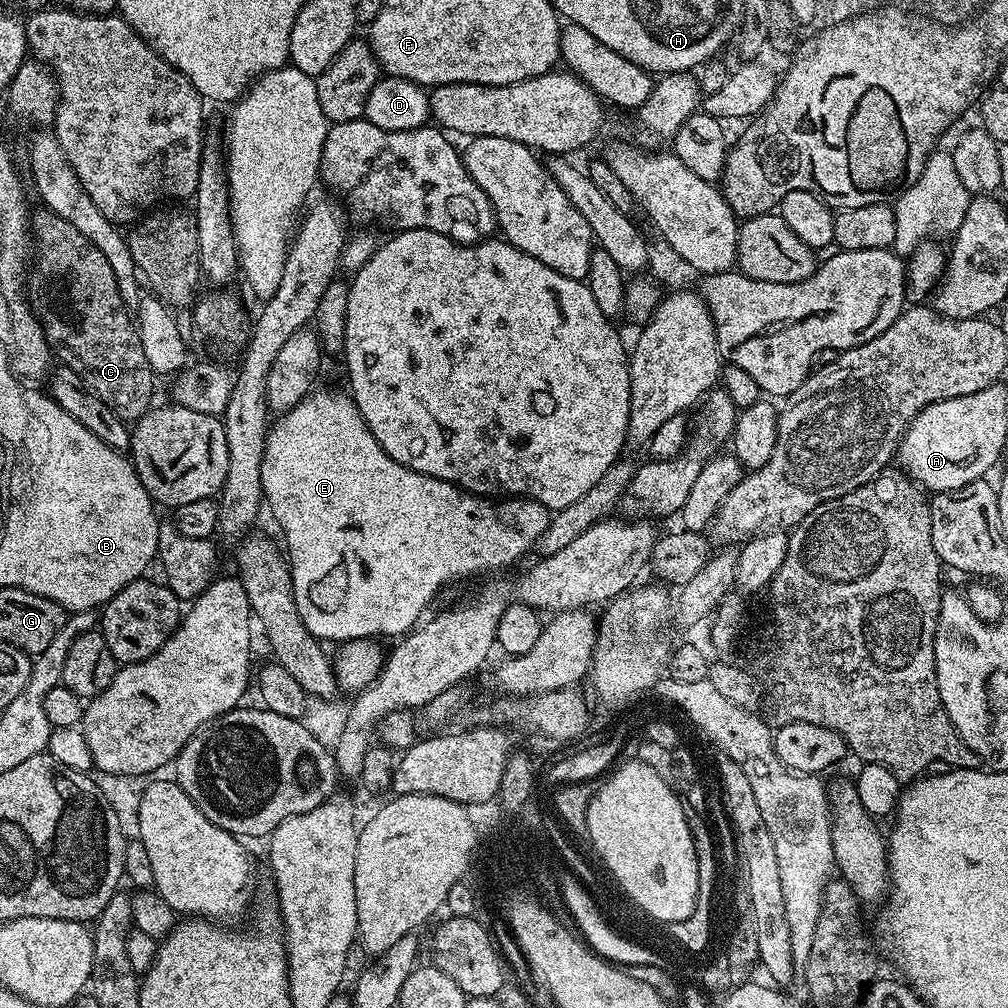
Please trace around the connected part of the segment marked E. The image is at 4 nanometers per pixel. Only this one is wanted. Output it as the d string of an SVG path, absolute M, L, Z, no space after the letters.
M313 390L304 399L299 400L293 408L277 415L271 421L268 437L264 439L264 457L262 458L262 490L266 508L272 511L274 519L280 523L284 531L283 543L286 545L286 559L292 569L292 585L294 586L294 602L298 606L298 614L302 622L306 622L306 630L314 634L321 642L336 640L367 640L380 636L403 637L413 631L421 623L428 603L447 586L451 580L464 580L467 576L476 576L479 572L492 572L495 568L508 568L515 560L520 560L528 551L537 547L550 519L549 509L543 508L536 500L527 498L508 498L497 502L492 498L477 496L461 490L457 485L416 472L412 468L402 466L370 434L370 426L362 418L358 406L351 395L344 392L319 392Z

